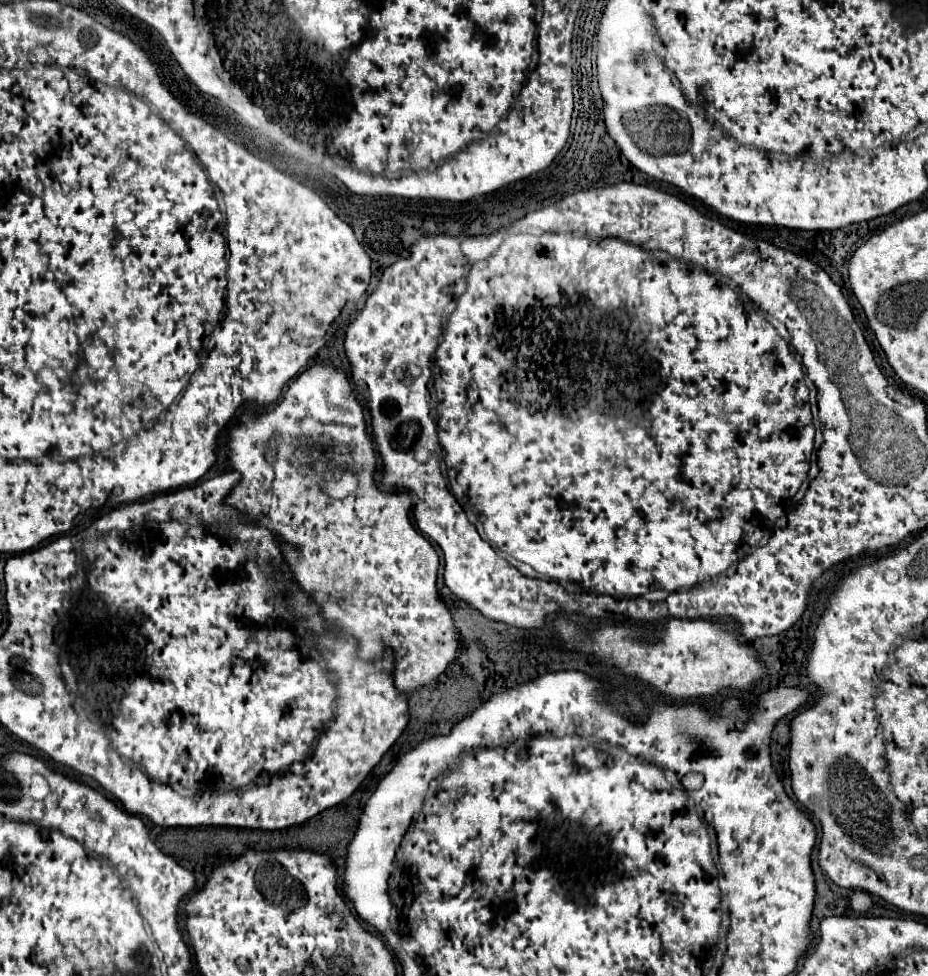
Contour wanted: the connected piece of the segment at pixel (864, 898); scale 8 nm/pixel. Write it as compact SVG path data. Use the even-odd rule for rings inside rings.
M854 891L850 895L850 907L856 911L856 913L864 913L872 907L872 897L864 891Z

